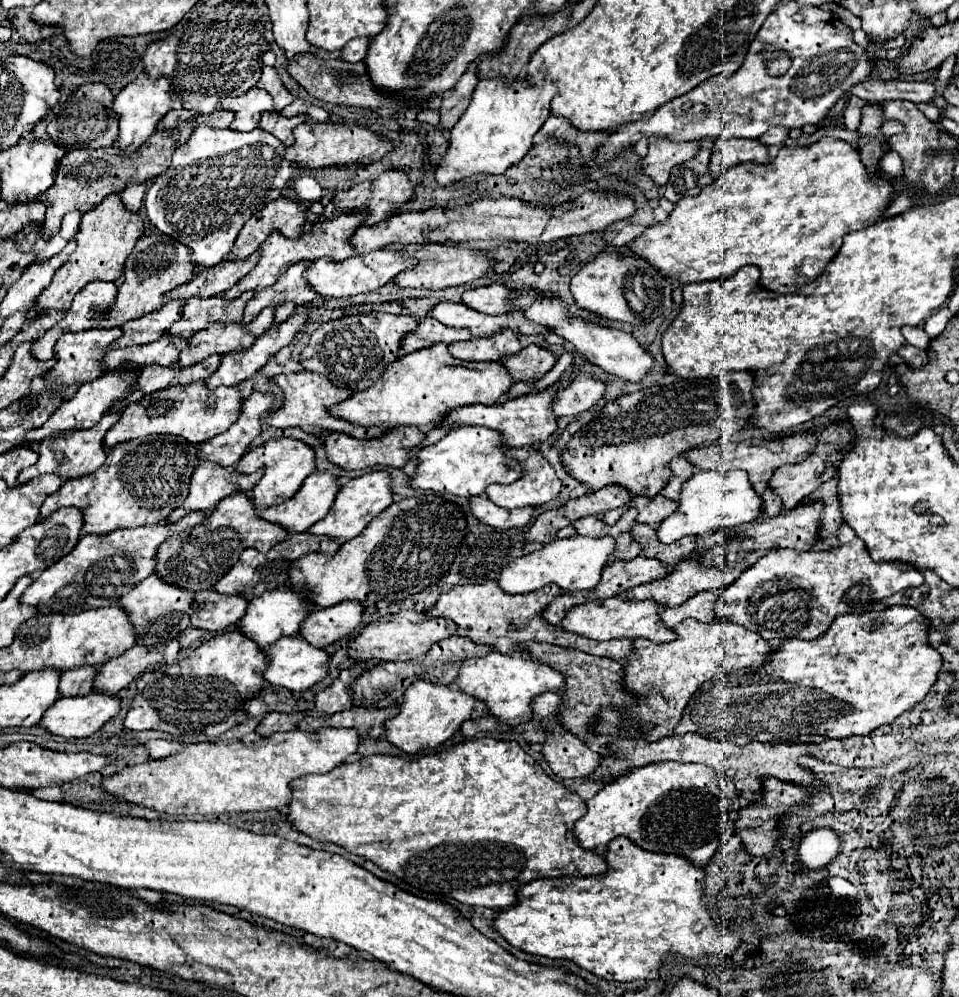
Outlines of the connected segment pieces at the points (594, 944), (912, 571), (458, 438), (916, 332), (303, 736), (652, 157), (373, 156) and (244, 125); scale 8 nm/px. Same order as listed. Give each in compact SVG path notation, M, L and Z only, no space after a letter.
M616 837L608 843L604 855L608 871L594 877L558 877L558 879L536 879L524 883L518 889L516 905L498 911L492 921L494 931L504 937L512 947L558 961L572 961L582 969L602 977L606 981L636 981L636 979L658 979L660 963L664 955L678 953L684 957L704 957L710 953L734 953L738 947L736 929L720 933L708 915L702 881L704 871L692 865L680 855L660 855L636 847L626 837Z
M856 537L856 539L852 539L852 541L846 543L846 545L832 547L832 549L826 549L826 551L792 551L792 549L778 549L778 551L766 553L766 555L760 557L750 569L746 569L732 585L728 585L728 587L720 593L720 597L716 599L716 609L714 609L714 613L716 613L718 619L726 617L726 621L730 621L730 623L736 623L736 625L746 627L748 631L760 633L760 635L776 649L776 647L780 645L780 641L786 641L786 639L816 639L818 635L822 635L822 633L828 629L828 625L836 619L838 613L864 613L864 611L870 611L876 601L882 601L882 599L890 597L890 595L896 593L896 591L902 591L902 589L908 589L908 587L918 587L918 585L922 585L922 581L924 581L922 573L920 573L916 567L912 567L912 565L900 565L900 563L894 563L894 561L872 561L872 557L870 557L870 553L868 553L864 541L860 541L860 539Z
M456 427L438 443L422 447L418 453L416 473L408 479L412 489L452 493L458 497L474 497L484 493L492 483L512 483L522 475L520 465L506 457L500 433L486 427Z
M904 327L904 329L902 329L902 335L904 335L904 339L906 339L910 345L920 347L920 349L926 349L928 343L930 343L930 339L928 339L928 335L926 335L926 331L924 331L922 327L916 327L916 329Z
M324 727L316 733L300 729L274 733L254 743L214 741L186 745L180 753L158 761L126 767L116 775L102 777L106 793L160 813L244 813L282 809L290 801L288 783L308 773L328 773L348 755L356 753L360 737L354 729Z
M652 137L648 139L648 155L642 159L642 171L646 177L650 177L656 185L666 185L668 175L674 165L680 165L682 161L688 161L692 153L698 151L700 143L672 143L670 139Z
M302 123L294 129L294 145L286 149L286 159L294 161L302 169L320 169L320 167L342 167L342 165L362 165L370 161L380 161L390 149L390 141L378 137L376 133L364 127L346 127L336 123Z
M252 87L240 97L222 99L220 109L234 113L234 121L230 125L232 131L252 131L258 127L260 113L272 111L272 97L264 89Z

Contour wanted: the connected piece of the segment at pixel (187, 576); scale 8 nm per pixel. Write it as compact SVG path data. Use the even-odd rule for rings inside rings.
M236 493L220 501L210 517L200 525L190 531L176 533L176 537L168 537L168 541L160 545L156 553L156 575L160 575L162 581L168 581L170 585L176 585L180 589L188 589L192 593L212 589L216 581L220 581L220 577L228 573L228 567L236 563L238 555L246 547L268 553L272 545L284 541L286 537L288 533L280 525L260 521L256 507L252 507L252 499L248 499L246 493Z

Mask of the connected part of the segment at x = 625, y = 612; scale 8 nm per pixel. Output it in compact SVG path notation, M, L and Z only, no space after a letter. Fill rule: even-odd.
M610 597L610 599L600 599L600 601L590 601L576 605L574 609L568 611L568 615L560 621L558 627L564 631L590 637L596 641L610 641L610 639L650 639L654 643L668 643L676 639L676 633L672 629L666 629L658 617L658 603L654 601L628 601L624 597Z

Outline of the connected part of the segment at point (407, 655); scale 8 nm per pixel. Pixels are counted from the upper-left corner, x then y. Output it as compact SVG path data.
M398 611L378 621L366 623L350 641L348 657L354 661L406 661L426 655L434 643L452 635L456 635L456 625L448 619L426 619L424 613Z

